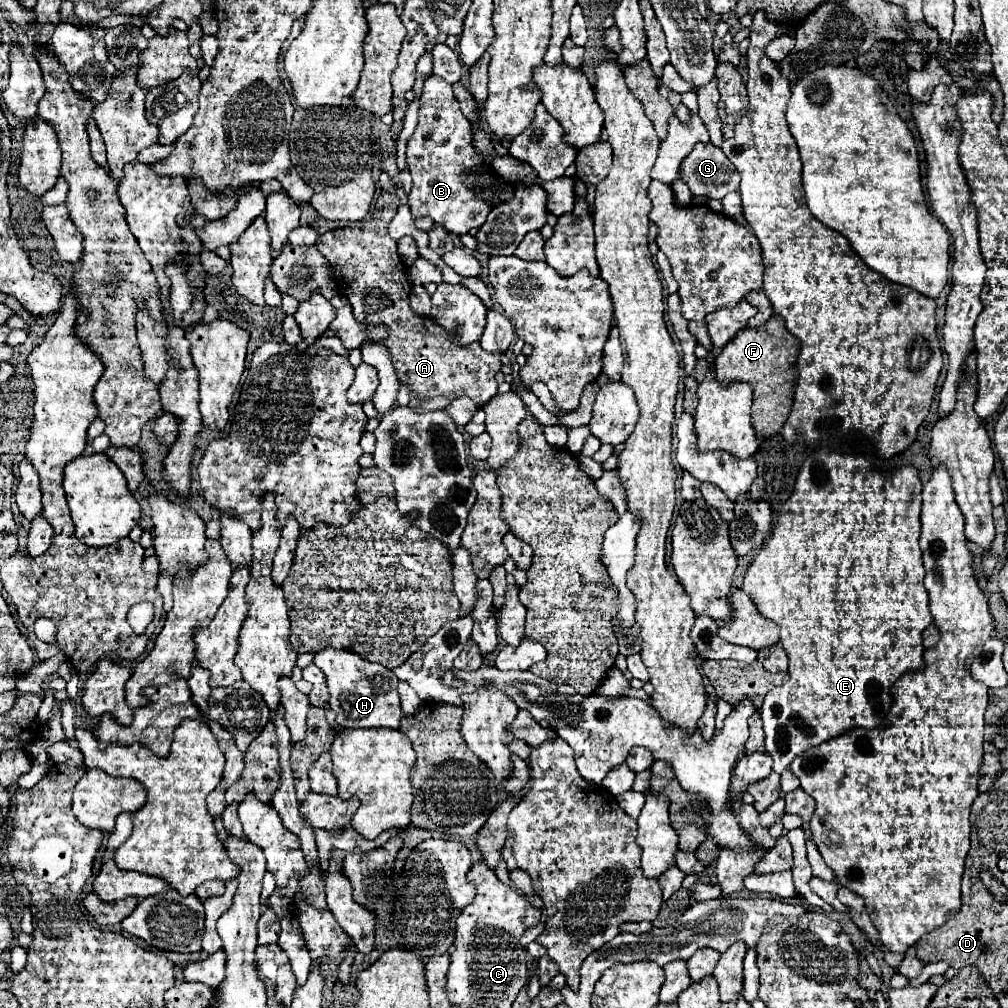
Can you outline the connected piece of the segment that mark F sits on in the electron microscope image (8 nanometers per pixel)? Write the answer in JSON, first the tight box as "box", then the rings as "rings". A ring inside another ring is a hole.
{"box":[714,315,798,437],"rings":[[[772,315],[764,327],[746,327],[740,331],[740,335],[736,335],[736,339],[732,339],[714,359],[714,373],[720,385],[746,381],[752,387],[752,427],[762,437],[778,435],[790,415],[798,349],[798,339],[794,339],[794,335],[784,327],[780,317]]]}

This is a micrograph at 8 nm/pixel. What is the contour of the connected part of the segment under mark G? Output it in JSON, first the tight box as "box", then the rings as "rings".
{"box":[680,143,740,199],"rings":[[[698,143],[684,159],[680,179],[688,183],[692,195],[722,199],[730,191],[738,189],[740,173],[730,165],[720,147],[712,143]]]}

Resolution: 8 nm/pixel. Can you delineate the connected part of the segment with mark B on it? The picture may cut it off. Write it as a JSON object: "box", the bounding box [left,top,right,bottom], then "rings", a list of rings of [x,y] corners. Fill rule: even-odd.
{"box":[406,73,536,235],"rings":[[[434,73],[428,75],[424,81],[424,91],[420,95],[418,127],[410,137],[406,149],[408,157],[406,161],[414,181],[412,191],[408,195],[408,205],[412,209],[412,217],[428,215],[432,217],[432,221],[440,223],[446,231],[458,235],[464,235],[474,227],[480,227],[486,221],[486,215],[490,213],[488,203],[474,195],[474,183],[468,183],[468,179],[466,181],[460,179],[460,173],[464,169],[480,171],[480,167],[488,163],[498,175],[502,175],[510,183],[516,183],[516,179],[522,179],[524,175],[536,175],[532,167],[510,155],[500,157],[476,153],[472,145],[474,135],[468,127],[470,127],[468,119],[462,115],[450,83]]]}

